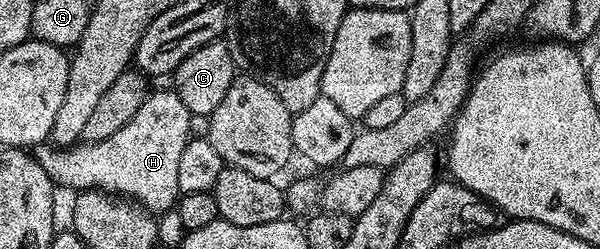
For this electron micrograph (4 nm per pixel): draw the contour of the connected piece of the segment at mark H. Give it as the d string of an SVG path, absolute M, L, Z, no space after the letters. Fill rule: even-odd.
M173 89L152 90L141 109L137 109L113 137L105 137L105 141L96 143L80 142L74 147L40 150L37 158L52 184L60 188L75 187L76 192L108 191L111 195L130 199L152 213L170 211L181 194L177 172L181 152L192 138L190 117L189 109L185 109L181 97L177 97Z

